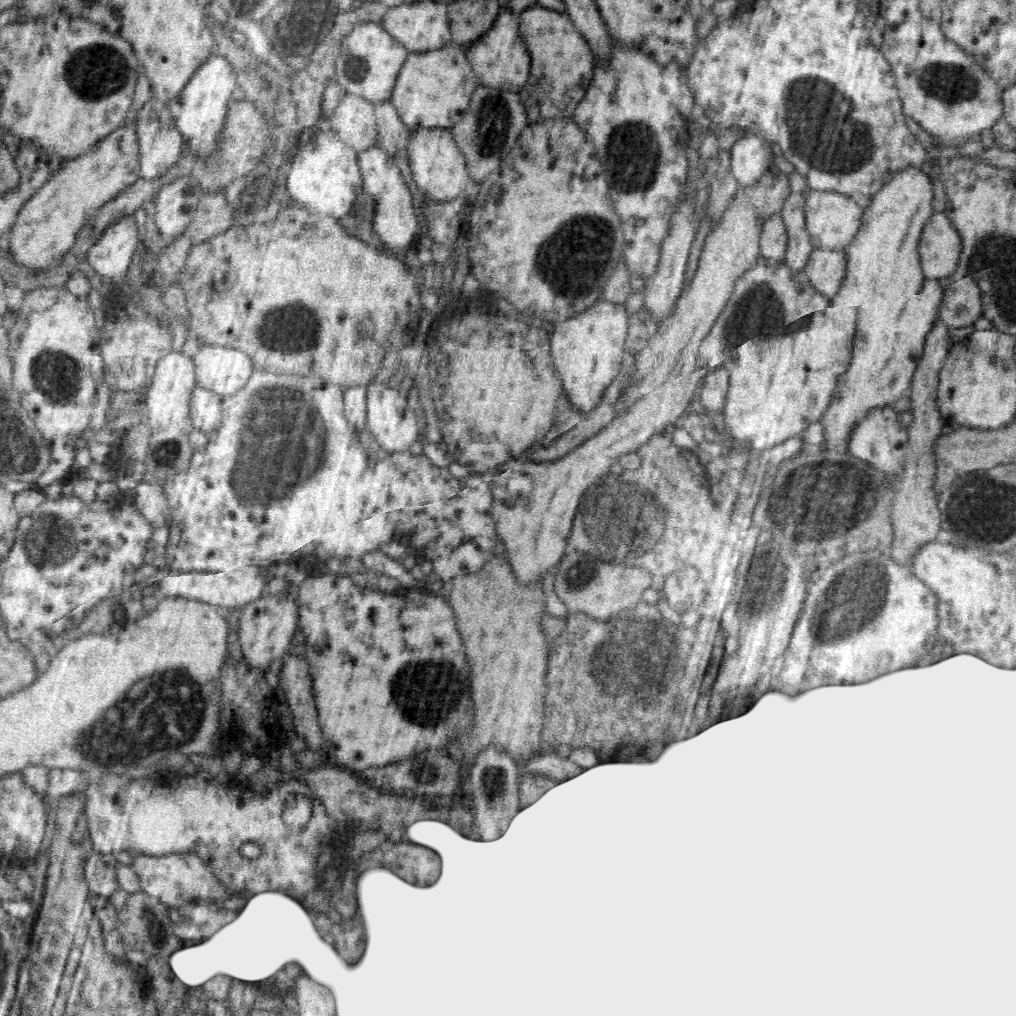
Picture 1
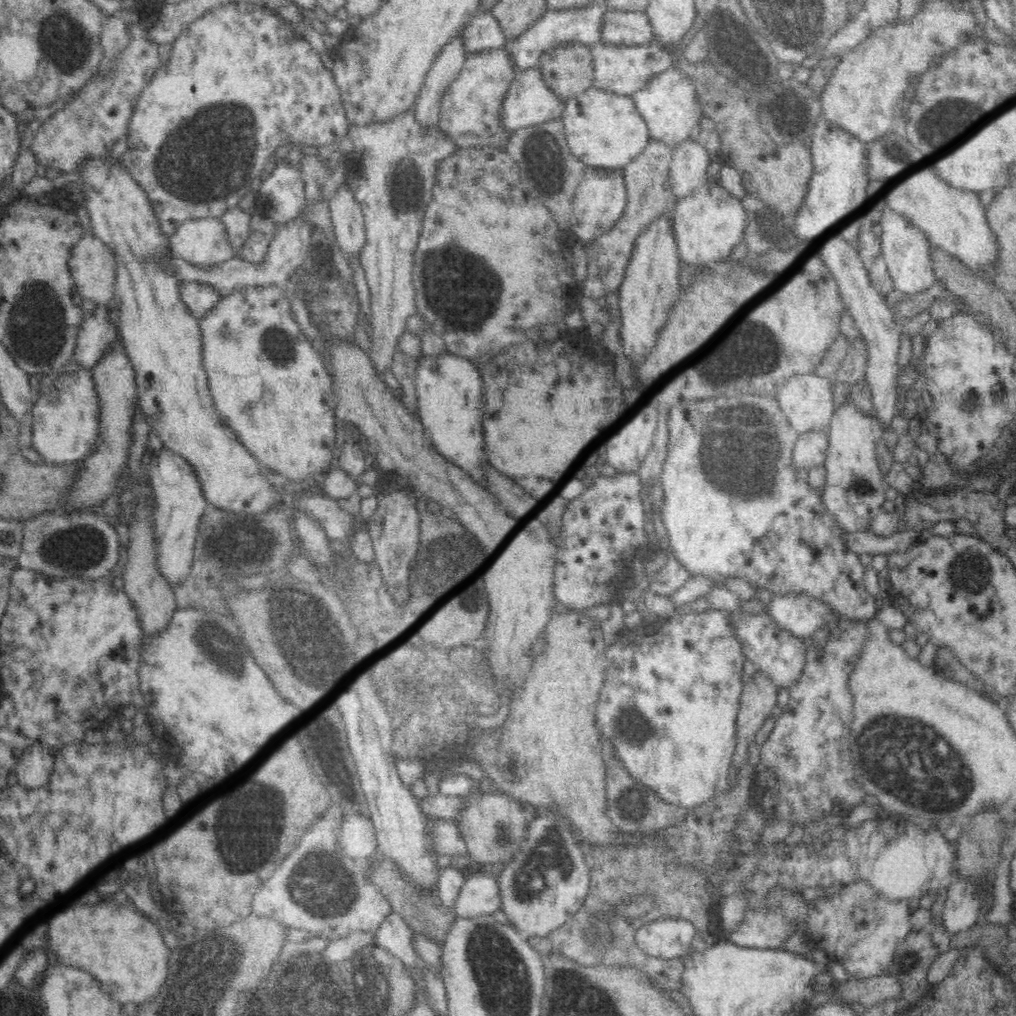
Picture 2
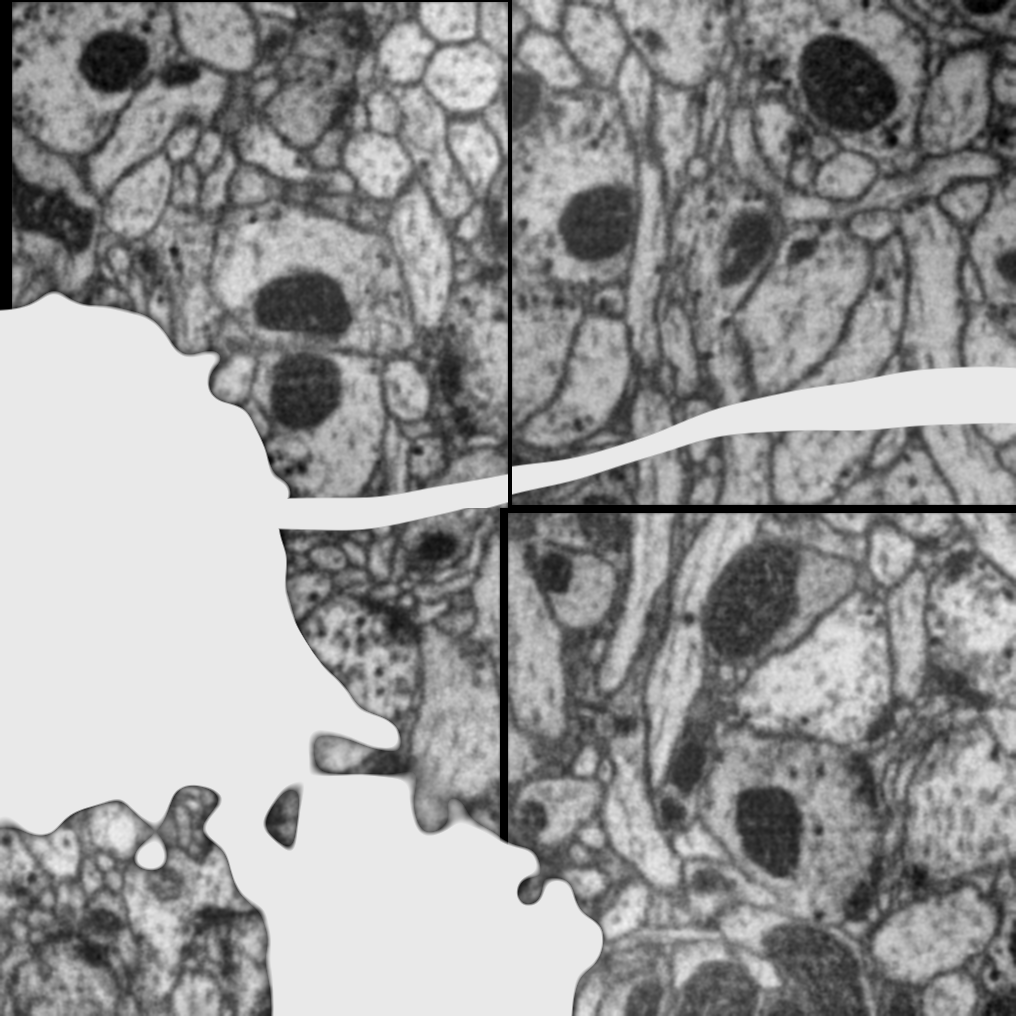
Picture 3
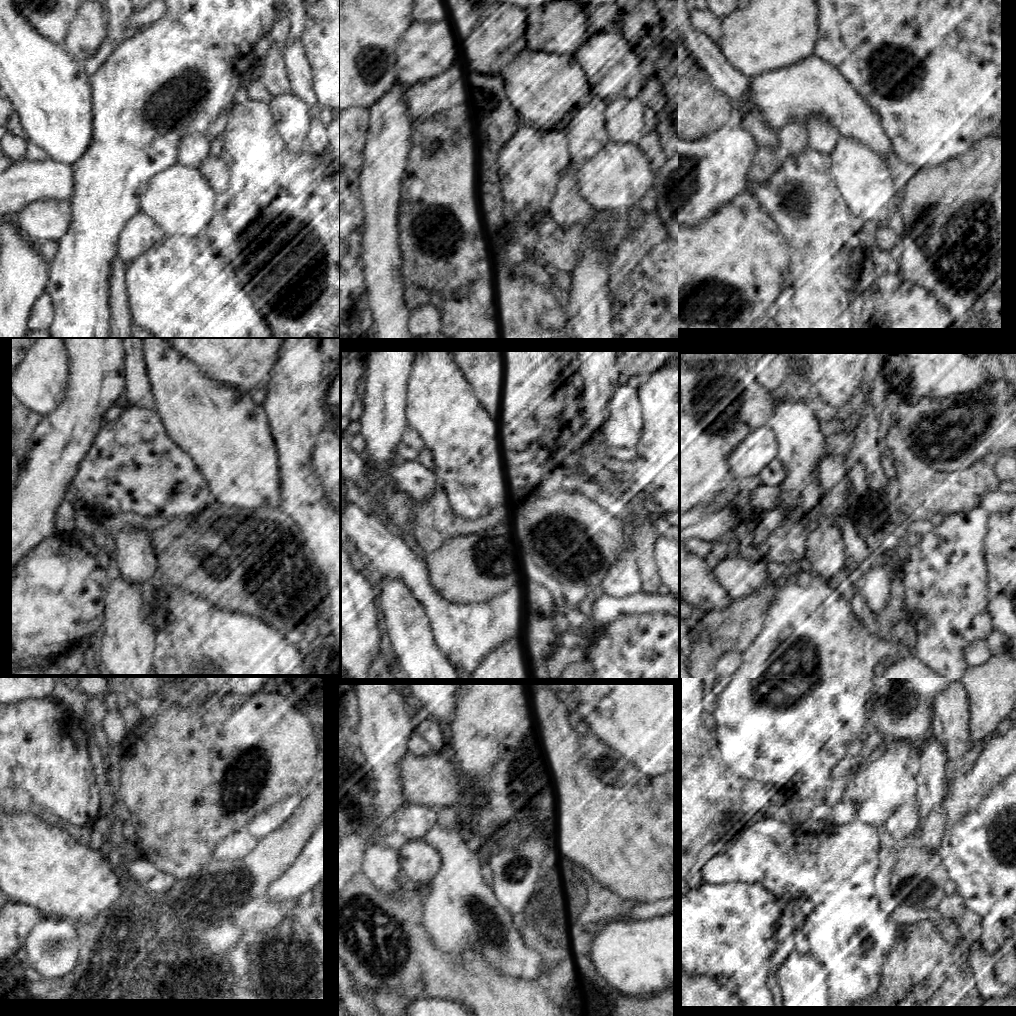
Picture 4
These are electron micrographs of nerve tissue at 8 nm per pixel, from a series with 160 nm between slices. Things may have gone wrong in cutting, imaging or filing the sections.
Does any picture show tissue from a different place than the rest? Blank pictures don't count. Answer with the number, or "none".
none

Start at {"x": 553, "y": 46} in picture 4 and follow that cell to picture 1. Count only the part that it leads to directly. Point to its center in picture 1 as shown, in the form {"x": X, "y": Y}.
{"x": 424, "y": 25}

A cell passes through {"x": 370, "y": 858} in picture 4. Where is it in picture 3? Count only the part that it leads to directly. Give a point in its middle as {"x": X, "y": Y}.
{"x": 628, "y": 914}

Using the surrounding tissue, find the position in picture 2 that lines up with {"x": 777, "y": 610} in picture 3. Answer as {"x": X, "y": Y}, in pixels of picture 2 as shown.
{"x": 276, "y": 637}

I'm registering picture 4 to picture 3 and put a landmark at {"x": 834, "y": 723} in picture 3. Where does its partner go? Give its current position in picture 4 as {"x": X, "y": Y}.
{"x": 173, "y": 684}

